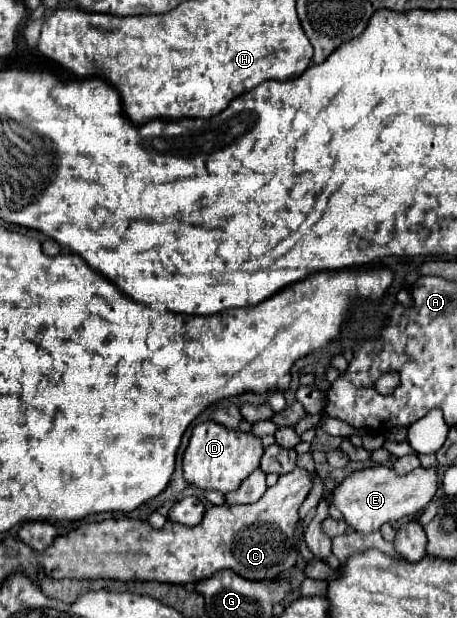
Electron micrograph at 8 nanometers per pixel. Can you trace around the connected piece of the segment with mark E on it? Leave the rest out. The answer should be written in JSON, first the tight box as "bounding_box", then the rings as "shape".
{"bounding_box":[330,465,438,533],"shape":[[[374,465],[360,471],[352,471],[344,481],[340,481],[330,497],[330,507],[336,507],[348,527],[356,533],[374,533],[384,523],[398,521],[406,515],[416,515],[424,509],[424,505],[434,497],[438,487],[438,473],[432,469],[418,467],[412,473],[400,477],[392,471],[390,465]]]}

